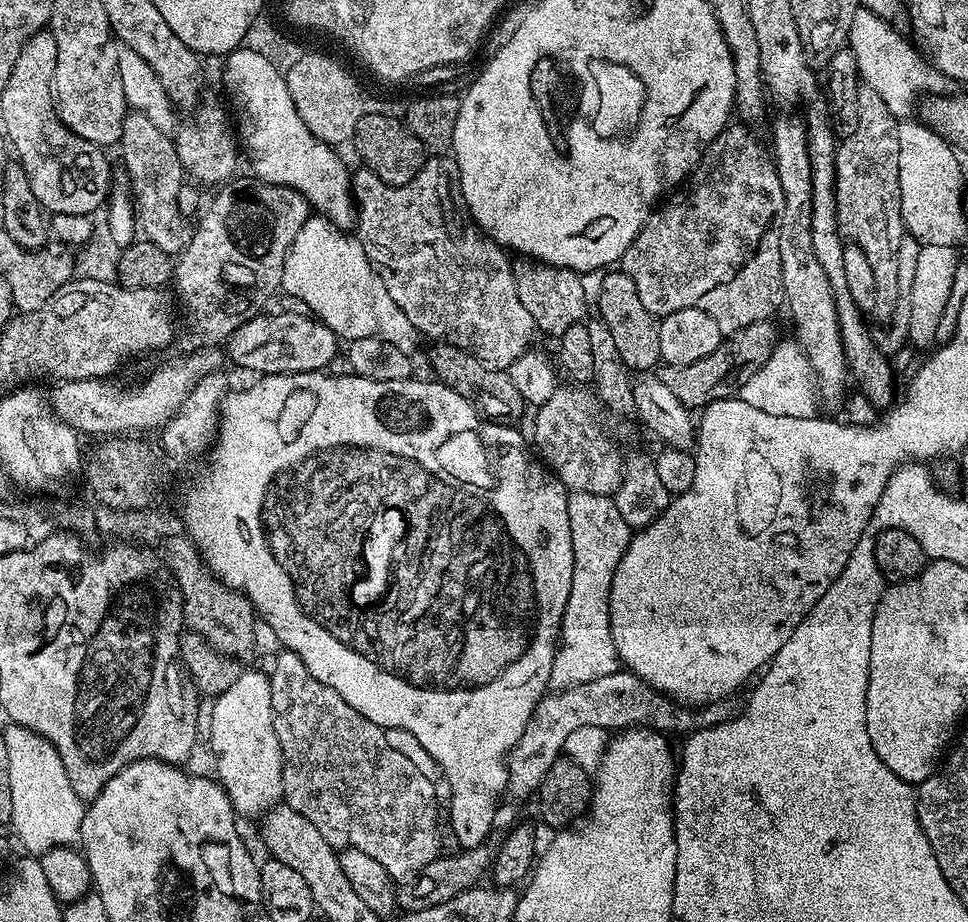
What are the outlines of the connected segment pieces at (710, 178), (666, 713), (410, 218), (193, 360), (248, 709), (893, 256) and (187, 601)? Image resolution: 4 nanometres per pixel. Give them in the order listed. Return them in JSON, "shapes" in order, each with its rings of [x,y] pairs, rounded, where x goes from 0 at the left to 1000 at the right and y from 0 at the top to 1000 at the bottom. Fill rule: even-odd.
{"shapes":[[[[756,132],[744,142],[706,203],[695,207],[675,229],[638,284],[651,306],[655,306],[659,323],[663,323],[663,332],[679,345],[696,341],[696,336],[720,334],[742,349],[742,358],[746,362],[755,362],[799,342],[798,325],[760,325],[760,321],[756,321],[760,312],[752,312],[752,317],[748,317],[748,310],[758,303],[758,297],[768,295],[786,268],[785,259],[793,242],[803,238],[810,223],[808,197],[804,197],[801,177],[791,166],[790,157],[788,161],[768,138],[772,139],[768,133]]],[[[638,727],[626,735],[614,735],[614,740],[601,740],[601,744],[593,744],[589,748],[567,749],[556,761],[552,774],[548,774],[548,783],[543,783],[539,800],[535,800],[525,817],[524,862],[545,863],[549,859],[551,862],[557,856],[560,844],[564,844],[568,831],[572,831],[572,826],[579,823],[585,800],[593,796],[593,792],[605,787],[625,792],[673,787],[687,796],[714,796],[724,790],[736,790],[757,780],[758,771],[752,762],[751,758],[740,759],[737,764],[720,768],[700,764],[693,755],[676,749],[666,738],[648,727]]],[[[455,167],[449,171],[439,172],[434,188],[424,197],[419,197],[410,204],[405,204],[399,197],[395,197],[395,193],[387,191],[380,182],[372,180],[369,183],[369,187],[367,183],[363,188],[364,210],[370,227],[367,251],[370,253],[372,264],[378,271],[380,283],[388,287],[388,296],[395,302],[399,315],[403,315],[403,323],[407,323],[407,328],[411,328],[411,336],[415,336],[415,341],[419,341],[419,345],[424,345],[424,349],[430,355],[431,361],[435,366],[443,364],[443,370],[464,373],[477,379],[478,382],[490,384],[490,388],[494,388],[499,395],[504,395],[508,399],[523,401],[528,395],[535,393],[535,388],[539,388],[539,384],[551,376],[550,368],[556,364],[556,357],[552,345],[548,345],[548,336],[543,336],[543,332],[539,332],[539,326],[535,323],[535,310],[529,296],[530,283],[525,282],[526,274],[517,266],[511,265],[504,256],[501,256],[487,236],[481,238],[479,214],[475,211],[470,172],[463,167]]],[[[226,376],[209,377],[199,381],[198,386],[191,388],[187,395],[169,395],[162,403],[157,403],[153,412],[149,412],[137,425],[131,425],[120,416],[112,416],[111,411],[102,412],[68,412],[61,415],[58,421],[58,434],[56,430],[56,446],[61,456],[66,456],[80,471],[88,474],[99,473],[98,475],[116,475],[121,471],[153,471],[156,464],[168,465],[182,449],[187,436],[191,434],[199,421],[206,416],[208,410],[215,403],[226,403],[233,395],[233,386]]],[[[252,727],[242,744],[218,760],[219,764],[219,816],[223,819],[222,845],[231,854],[245,886],[264,885],[284,876],[290,869],[291,813],[287,809],[287,796],[283,796],[283,783],[279,770],[279,740],[274,730]]],[[[889,93],[886,98],[886,137],[882,137],[882,145],[867,153],[864,162],[864,231],[868,254],[879,264],[885,265],[890,275],[895,275],[899,293],[903,293],[901,338],[913,349],[920,348],[928,328],[928,269],[936,255],[929,206],[927,136],[927,127],[923,126],[915,111],[911,111],[911,106],[903,102],[903,98]]],[[[188,584],[181,590],[171,611],[182,631],[182,639],[190,650],[191,678],[211,690],[217,701],[229,710],[243,714],[258,710],[264,698],[267,668],[255,646],[223,628],[207,606],[201,590],[193,585]]]]}

